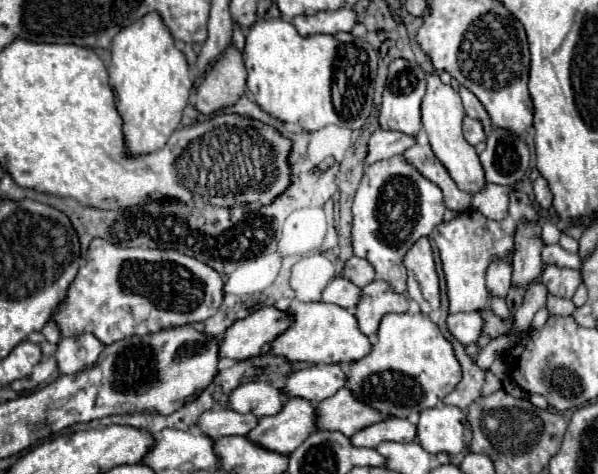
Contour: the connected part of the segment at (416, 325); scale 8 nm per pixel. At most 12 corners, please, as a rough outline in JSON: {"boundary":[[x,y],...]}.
{"boundary":[[386,314],[346,386],[382,416],[436,406],[460,382],[424,314]]}

